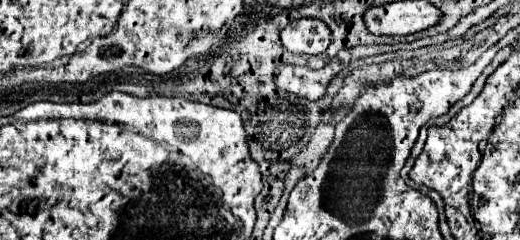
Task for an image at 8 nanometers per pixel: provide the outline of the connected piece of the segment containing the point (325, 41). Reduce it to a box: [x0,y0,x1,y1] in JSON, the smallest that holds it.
[281,19,331,55]

